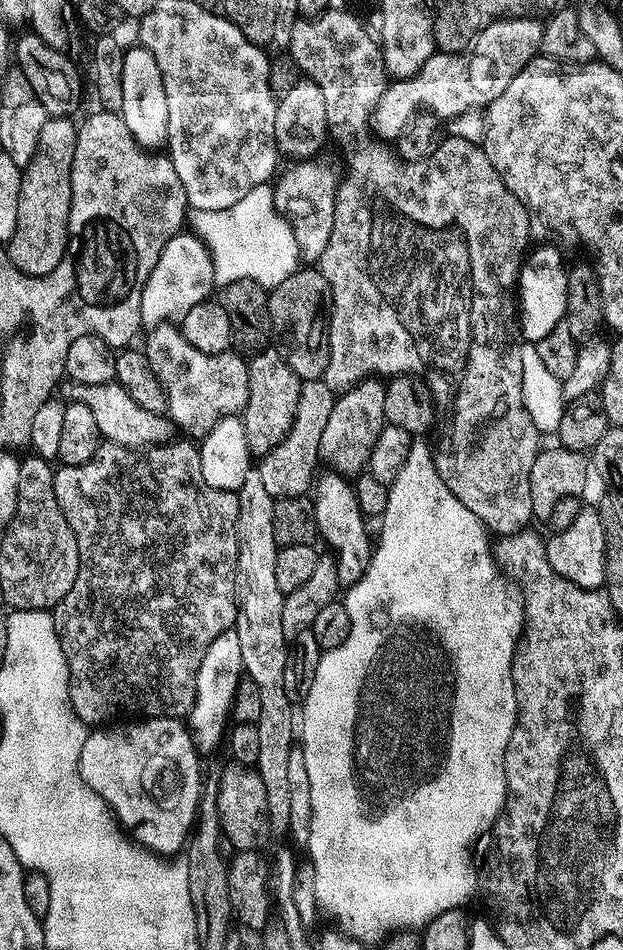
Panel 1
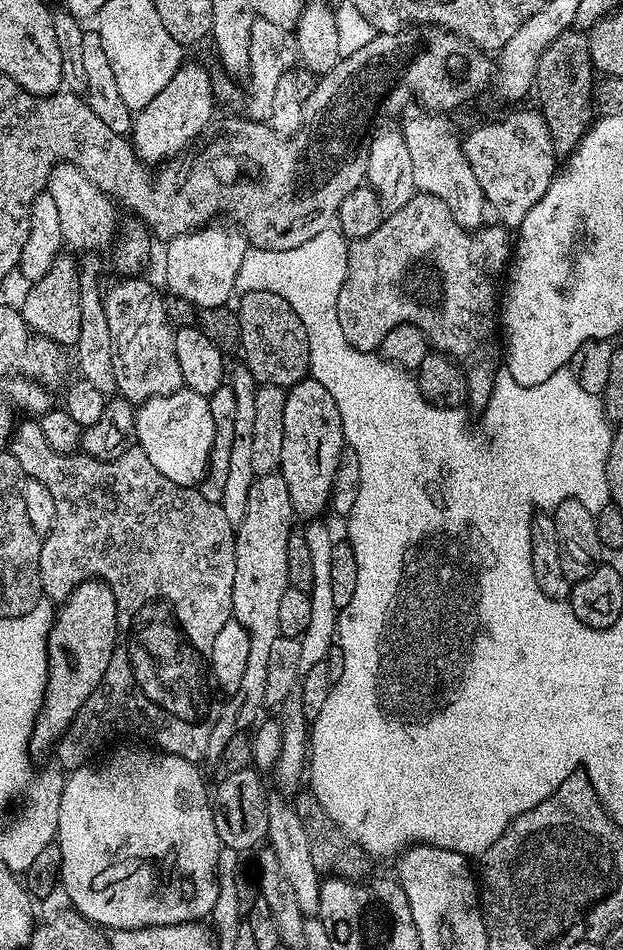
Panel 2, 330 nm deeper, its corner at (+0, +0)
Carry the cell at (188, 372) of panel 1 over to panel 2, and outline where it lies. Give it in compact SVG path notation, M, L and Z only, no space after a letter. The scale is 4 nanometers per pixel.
M120 278L117 284L104 288L104 309L106 322L110 322L110 342L112 343L112 373L116 379L116 392L123 399L139 406L145 400L169 396L184 387L182 370L178 367L178 354L174 350L176 333L168 318L166 304L156 297L156 288L148 280L141 278Z

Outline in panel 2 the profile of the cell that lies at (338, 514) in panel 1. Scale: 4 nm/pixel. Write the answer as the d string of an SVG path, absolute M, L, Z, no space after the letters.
M311 378L299 380L292 388L287 389L286 418L282 418L282 458L280 459L279 475L283 476L286 487L290 489L290 502L297 513L307 518L316 518L319 512L329 507L332 499L332 485L339 468L339 456L342 454L346 441L344 427L338 406L334 398L330 398L330 390L322 386L322 382Z

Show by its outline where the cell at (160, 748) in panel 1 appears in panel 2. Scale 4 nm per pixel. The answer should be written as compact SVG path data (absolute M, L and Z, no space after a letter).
M148 746L140 747L144 748L124 748L121 752L114 753L105 764L93 763L91 766L73 768L67 773L68 781L63 781L60 790L55 839L55 843L59 844L62 850L62 866L60 867L62 890L68 895L68 904L76 907L73 909L85 920L101 929L129 932L135 928L207 921L207 916L215 910L216 903L220 900L220 880L216 877L216 867L220 864L220 852L222 853L222 845L214 826L210 788L204 785L204 780L200 777L199 770L196 769L199 767L193 761L178 758L169 752L153 750Z

